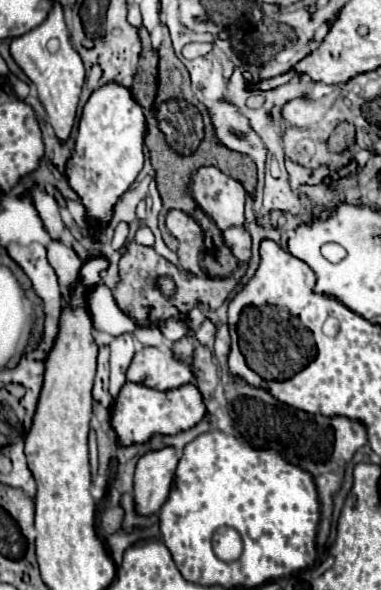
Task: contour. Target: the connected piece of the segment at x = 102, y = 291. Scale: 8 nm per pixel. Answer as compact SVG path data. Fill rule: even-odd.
M98 283L94 289L90 289L90 293L86 293L86 307L96 331L118 337L124 333L134 333L136 329L136 321L118 309L112 291L104 283Z

